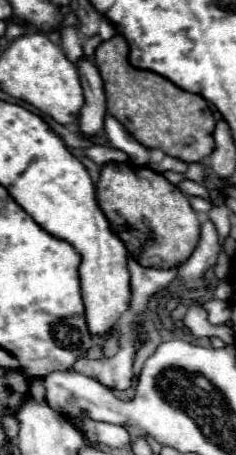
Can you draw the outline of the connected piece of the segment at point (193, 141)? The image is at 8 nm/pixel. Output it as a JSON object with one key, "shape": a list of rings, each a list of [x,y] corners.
{"shape":[[[115,35],[95,49],[95,65],[105,83],[109,115],[113,115],[147,149],[161,149],[165,155],[177,157],[185,163],[207,159],[215,149],[215,119],[213,113],[207,111],[207,101],[195,93],[179,89],[175,83],[153,71],[131,67],[127,61],[127,47],[127,41],[121,35]]]}

